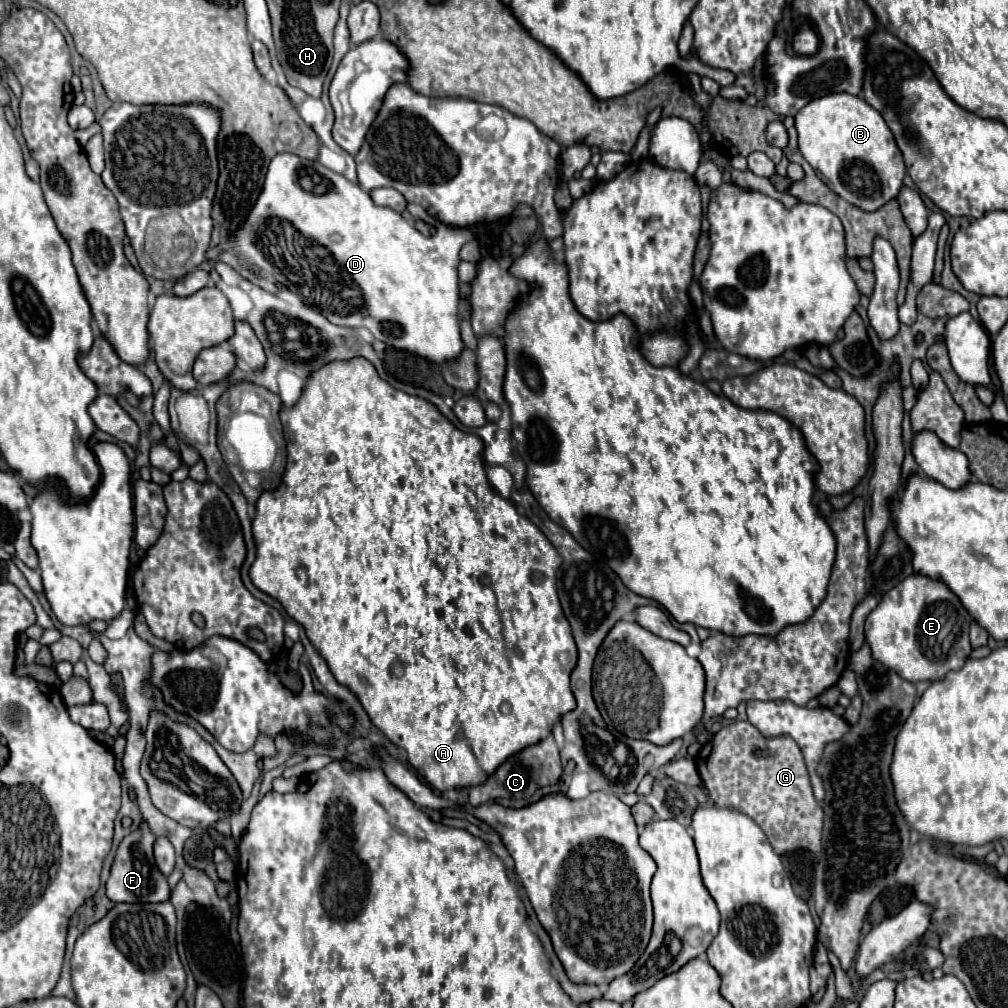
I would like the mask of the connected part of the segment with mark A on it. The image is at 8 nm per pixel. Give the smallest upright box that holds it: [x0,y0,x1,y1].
[249,359,577,793]

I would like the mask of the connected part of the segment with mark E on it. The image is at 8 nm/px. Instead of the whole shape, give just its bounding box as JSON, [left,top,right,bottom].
[865,575,971,681]

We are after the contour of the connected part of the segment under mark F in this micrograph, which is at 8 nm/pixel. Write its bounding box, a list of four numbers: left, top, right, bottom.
[107,823,171,903]

